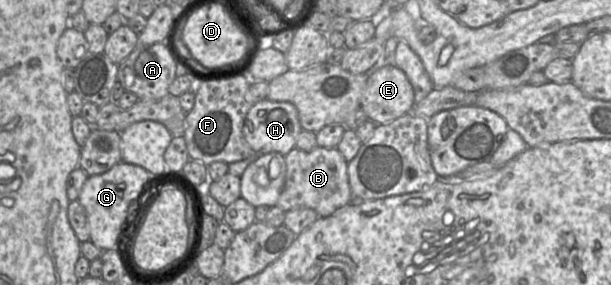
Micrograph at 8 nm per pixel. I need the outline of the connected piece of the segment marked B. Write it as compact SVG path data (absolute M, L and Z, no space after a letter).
M316 146L309 152L293 148L284 156L284 159L286 164L285 183L276 204L284 212L309 208L314 210L319 217L327 217L353 201L348 180L348 162L337 148Z

